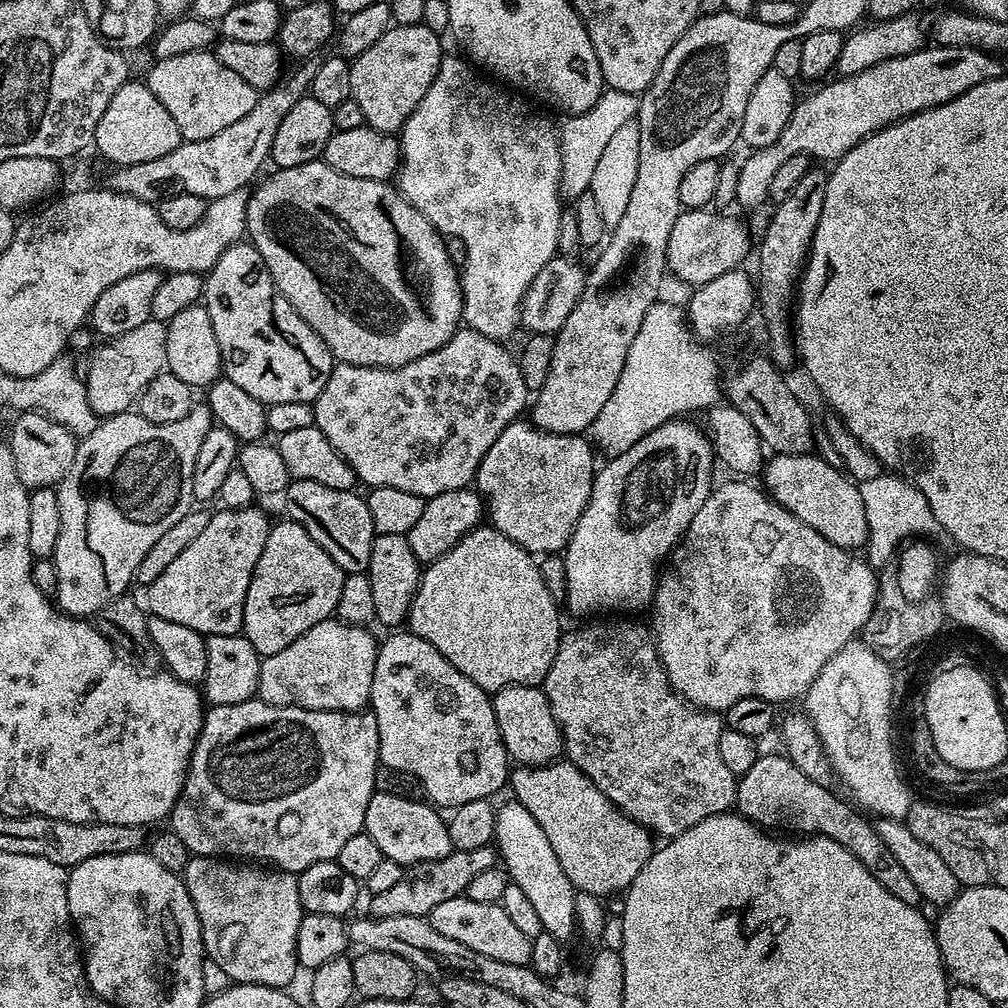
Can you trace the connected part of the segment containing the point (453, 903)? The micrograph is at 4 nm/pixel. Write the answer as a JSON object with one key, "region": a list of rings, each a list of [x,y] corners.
{"region":[[[465,894],[434,906],[428,921],[434,930],[439,930],[446,938],[454,938],[454,942],[462,942],[462,946],[470,946],[470,950],[477,954],[486,954],[490,958],[498,958],[498,962],[510,962],[514,966],[530,965],[533,937],[517,929],[500,903],[474,902]]]}

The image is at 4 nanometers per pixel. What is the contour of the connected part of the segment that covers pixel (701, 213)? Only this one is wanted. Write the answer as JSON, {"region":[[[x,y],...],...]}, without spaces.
{"region":[[[684,210],[674,222],[674,230],[670,230],[666,268],[682,283],[699,286],[710,282],[710,278],[718,278],[718,274],[740,268],[751,244],[753,247],[754,240],[748,237],[747,230],[738,221],[723,220],[712,210]]]}

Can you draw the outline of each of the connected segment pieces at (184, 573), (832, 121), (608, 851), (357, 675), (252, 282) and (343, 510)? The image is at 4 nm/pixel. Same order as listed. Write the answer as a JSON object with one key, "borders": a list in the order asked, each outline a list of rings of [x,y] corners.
{"borders":[[[[257,506],[220,508],[208,517],[202,534],[146,586],[149,613],[210,636],[239,636],[244,627],[244,603],[254,566],[266,546],[270,519]]],[[[925,46],[909,56],[878,62],[862,70],[862,74],[840,76],[821,83],[817,92],[810,93],[805,100],[804,97],[797,99],[782,134],[770,146],[748,154],[752,156],[739,165],[735,203],[739,207],[756,208],[766,200],[774,173],[786,158],[806,156],[816,162],[838,161],[870,134],[906,116],[942,106],[966,94],[966,90],[1001,75],[1000,64],[997,57],[982,50]]],[[[561,758],[551,764],[513,767],[510,772],[511,788],[515,800],[526,806],[526,810],[534,814],[534,822],[542,826],[542,834],[546,834],[554,850],[554,858],[558,858],[558,866],[562,866],[562,874],[570,878],[577,892],[601,898],[612,896],[615,892],[623,893],[632,885],[634,878],[638,878],[638,870],[642,870],[652,856],[652,833],[637,820],[629,818],[622,809],[615,808],[610,798],[606,798],[606,794],[602,794],[602,790],[598,790],[598,786],[594,786],[594,782],[590,782],[590,778],[586,778],[586,774],[582,774],[578,766],[568,763],[567,759]]],[[[329,618],[310,626],[306,634],[294,638],[286,650],[270,654],[260,661],[256,696],[274,706],[298,706],[306,710],[330,710],[331,712],[360,712],[369,707],[374,682],[374,662],[378,647],[377,637],[368,633],[367,627],[348,624],[339,618]]],[[[251,242],[232,244],[203,277],[202,303],[214,325],[223,375],[264,405],[278,402],[312,404],[334,367],[332,351],[286,302]]],[[[293,480],[288,491],[283,493],[282,501],[288,507],[287,519],[298,522],[344,573],[367,572],[370,562],[370,550],[377,535],[374,522],[370,518],[368,501],[363,495],[355,496],[352,490],[334,490],[330,486],[322,486],[322,482],[309,480]]]]}

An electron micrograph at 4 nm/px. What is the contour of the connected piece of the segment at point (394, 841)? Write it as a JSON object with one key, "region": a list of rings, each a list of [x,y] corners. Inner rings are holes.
{"region":[[[387,790],[373,792],[366,806],[364,831],[374,838],[386,860],[405,866],[446,858],[454,850],[445,817],[431,803],[395,796]]]}

